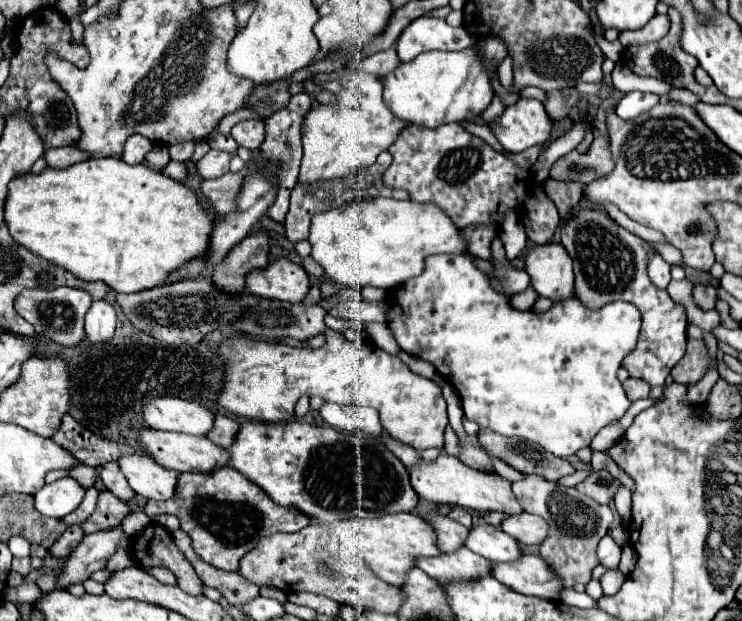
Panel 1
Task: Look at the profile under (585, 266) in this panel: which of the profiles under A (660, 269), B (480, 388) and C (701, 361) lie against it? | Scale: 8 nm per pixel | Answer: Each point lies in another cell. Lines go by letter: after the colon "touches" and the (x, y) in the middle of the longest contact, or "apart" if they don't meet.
A: touches (648, 274)
B: touches (609, 303)
C: touches (682, 356)

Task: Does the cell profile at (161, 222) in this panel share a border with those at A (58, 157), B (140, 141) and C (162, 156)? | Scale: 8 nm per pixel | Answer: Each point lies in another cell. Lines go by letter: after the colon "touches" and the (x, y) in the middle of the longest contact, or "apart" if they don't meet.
A: touches (69, 165)
B: touches (129, 163)
C: touches (153, 168)

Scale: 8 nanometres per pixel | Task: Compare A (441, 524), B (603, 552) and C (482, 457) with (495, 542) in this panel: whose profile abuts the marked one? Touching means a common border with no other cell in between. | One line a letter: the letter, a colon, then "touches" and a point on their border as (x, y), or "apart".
A: touches (465, 537)
B: apart
C: apart

